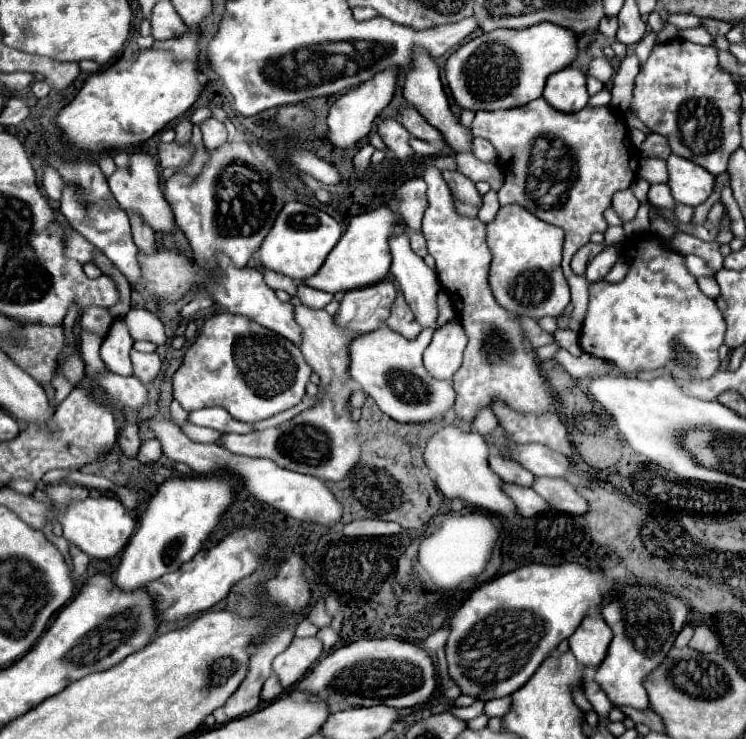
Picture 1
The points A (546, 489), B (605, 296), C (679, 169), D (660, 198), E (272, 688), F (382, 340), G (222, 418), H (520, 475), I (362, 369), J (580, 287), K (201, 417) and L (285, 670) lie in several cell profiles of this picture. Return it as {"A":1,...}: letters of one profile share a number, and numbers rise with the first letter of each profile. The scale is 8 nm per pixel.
{"A":1,"B":2,"C":3,"D":4,"E":5,"F":6,"G":7,"H":8,"I":6,"J":9,"K":7,"L":10}

